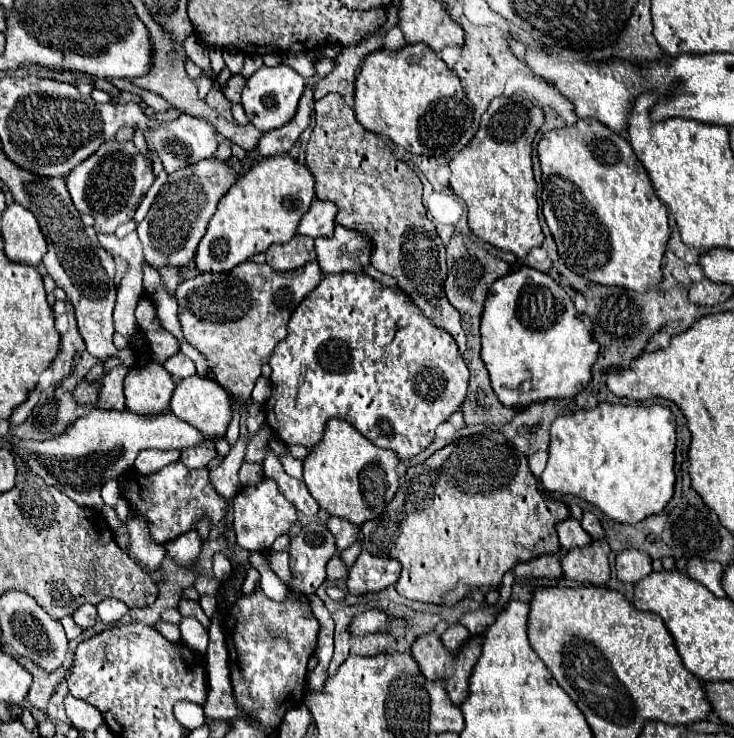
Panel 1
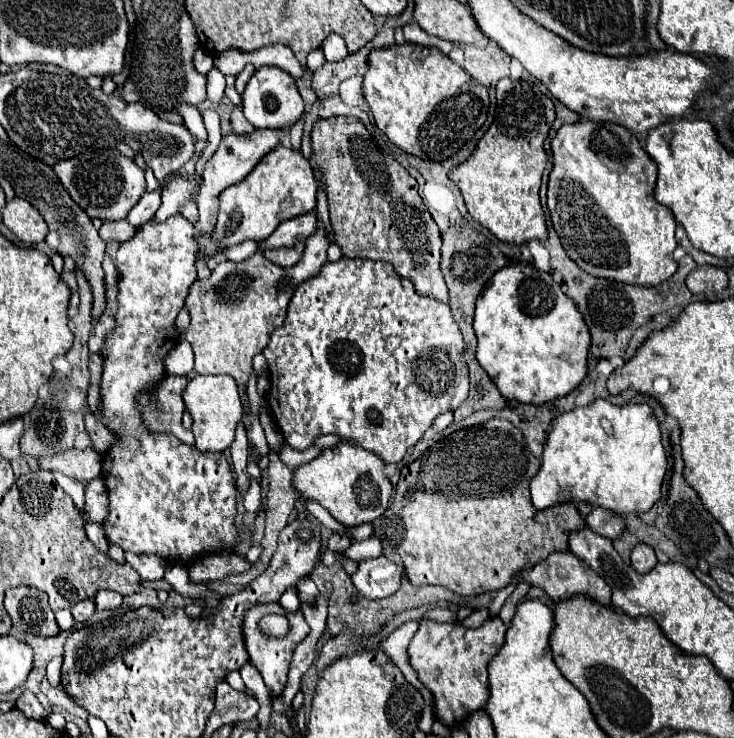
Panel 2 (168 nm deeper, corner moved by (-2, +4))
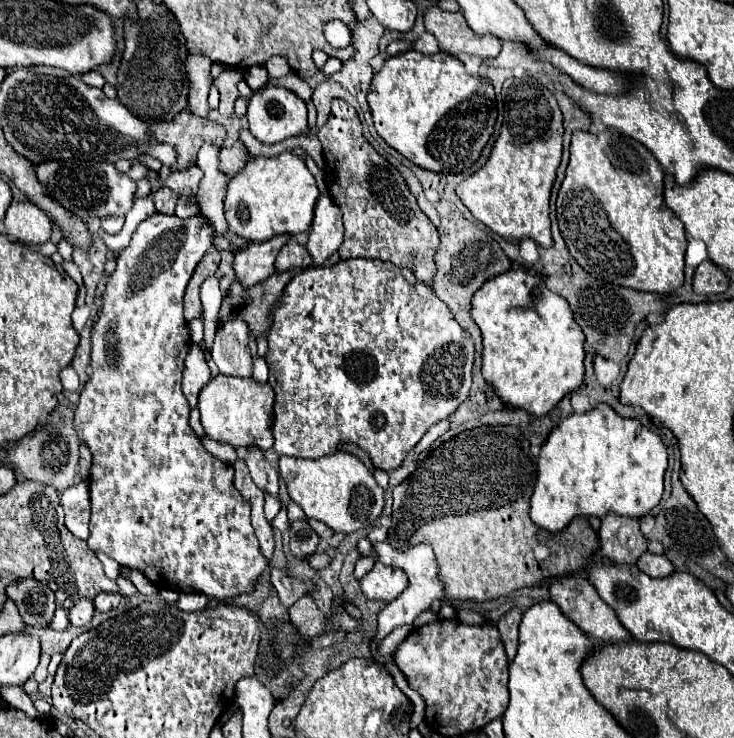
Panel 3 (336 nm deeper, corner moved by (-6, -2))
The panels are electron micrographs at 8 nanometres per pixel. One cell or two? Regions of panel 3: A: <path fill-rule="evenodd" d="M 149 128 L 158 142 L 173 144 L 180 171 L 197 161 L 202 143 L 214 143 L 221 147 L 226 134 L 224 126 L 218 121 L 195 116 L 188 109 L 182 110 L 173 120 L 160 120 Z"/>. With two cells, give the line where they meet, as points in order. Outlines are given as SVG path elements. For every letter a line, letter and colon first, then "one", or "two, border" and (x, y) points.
A: one

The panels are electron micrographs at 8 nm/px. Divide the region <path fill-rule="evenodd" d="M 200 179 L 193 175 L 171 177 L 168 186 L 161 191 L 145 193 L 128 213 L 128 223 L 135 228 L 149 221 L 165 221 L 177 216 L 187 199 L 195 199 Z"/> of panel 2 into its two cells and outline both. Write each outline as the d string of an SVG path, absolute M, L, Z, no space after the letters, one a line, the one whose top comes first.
M193 175L171 177L168 186L161 189L162 205L155 212L153 221L165 221L169 217L177 216L180 207L187 199L195 199L199 189L200 179Z
M161 191L145 193L134 205L134 209L128 213L128 223L135 228L142 226L145 222L153 221L155 212L162 205Z

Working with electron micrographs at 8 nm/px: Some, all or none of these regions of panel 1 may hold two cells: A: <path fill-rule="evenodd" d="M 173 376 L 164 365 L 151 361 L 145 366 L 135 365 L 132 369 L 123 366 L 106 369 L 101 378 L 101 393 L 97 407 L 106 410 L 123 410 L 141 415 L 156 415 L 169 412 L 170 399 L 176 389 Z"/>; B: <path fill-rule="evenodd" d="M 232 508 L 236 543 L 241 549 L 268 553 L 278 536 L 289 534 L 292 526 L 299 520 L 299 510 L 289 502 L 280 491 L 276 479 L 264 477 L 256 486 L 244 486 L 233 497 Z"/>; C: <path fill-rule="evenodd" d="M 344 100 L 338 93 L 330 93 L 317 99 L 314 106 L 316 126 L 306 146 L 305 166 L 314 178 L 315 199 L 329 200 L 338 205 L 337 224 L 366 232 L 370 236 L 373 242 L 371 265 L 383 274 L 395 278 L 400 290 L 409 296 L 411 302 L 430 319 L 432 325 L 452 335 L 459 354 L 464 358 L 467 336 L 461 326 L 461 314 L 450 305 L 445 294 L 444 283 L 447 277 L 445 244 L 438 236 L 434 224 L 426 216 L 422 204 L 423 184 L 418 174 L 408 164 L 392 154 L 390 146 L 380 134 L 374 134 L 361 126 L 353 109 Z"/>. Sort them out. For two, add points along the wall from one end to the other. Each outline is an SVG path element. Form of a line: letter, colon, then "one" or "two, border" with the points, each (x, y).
A: two, border (129, 369), (122, 383), (125, 408)
B: one
C: one

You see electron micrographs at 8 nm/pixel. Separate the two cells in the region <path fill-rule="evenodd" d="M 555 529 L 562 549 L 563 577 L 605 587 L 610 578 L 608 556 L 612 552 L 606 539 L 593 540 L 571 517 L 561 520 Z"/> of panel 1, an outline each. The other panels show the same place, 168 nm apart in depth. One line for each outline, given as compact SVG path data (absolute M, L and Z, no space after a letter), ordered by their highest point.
M568 517L561 520L559 525L555 526L562 552L568 551L574 547L583 547L592 542L592 537L587 534L580 522L574 518Z
M605 538L562 552L563 577L580 583L605 587L610 578L608 556L611 552L611 546Z

